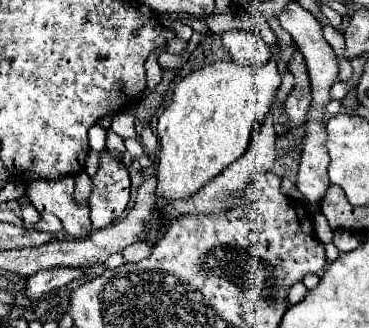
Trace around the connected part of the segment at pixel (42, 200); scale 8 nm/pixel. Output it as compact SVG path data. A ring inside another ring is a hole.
M71 176L59 180L35 180L27 186L27 198L41 214L55 214L69 236L83 238L93 230L93 226L89 226L89 206L79 206L73 200L73 190L75 180L71 180Z

